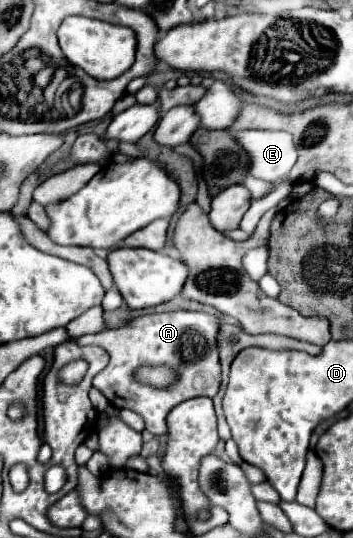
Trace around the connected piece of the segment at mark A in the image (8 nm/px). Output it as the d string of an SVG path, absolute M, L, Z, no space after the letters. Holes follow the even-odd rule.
M169 311L143 315L127 321L121 327L107 329L95 335L83 335L79 345L99 345L109 353L109 365L95 375L93 385L109 399L115 409L131 409L145 421L145 429L153 435L167 435L167 413L191 397L215 397L221 385L221 363L217 351L219 319L211 313ZM141 365L169 365L177 373L177 381L169 387L153 387L135 379L135 369Z

